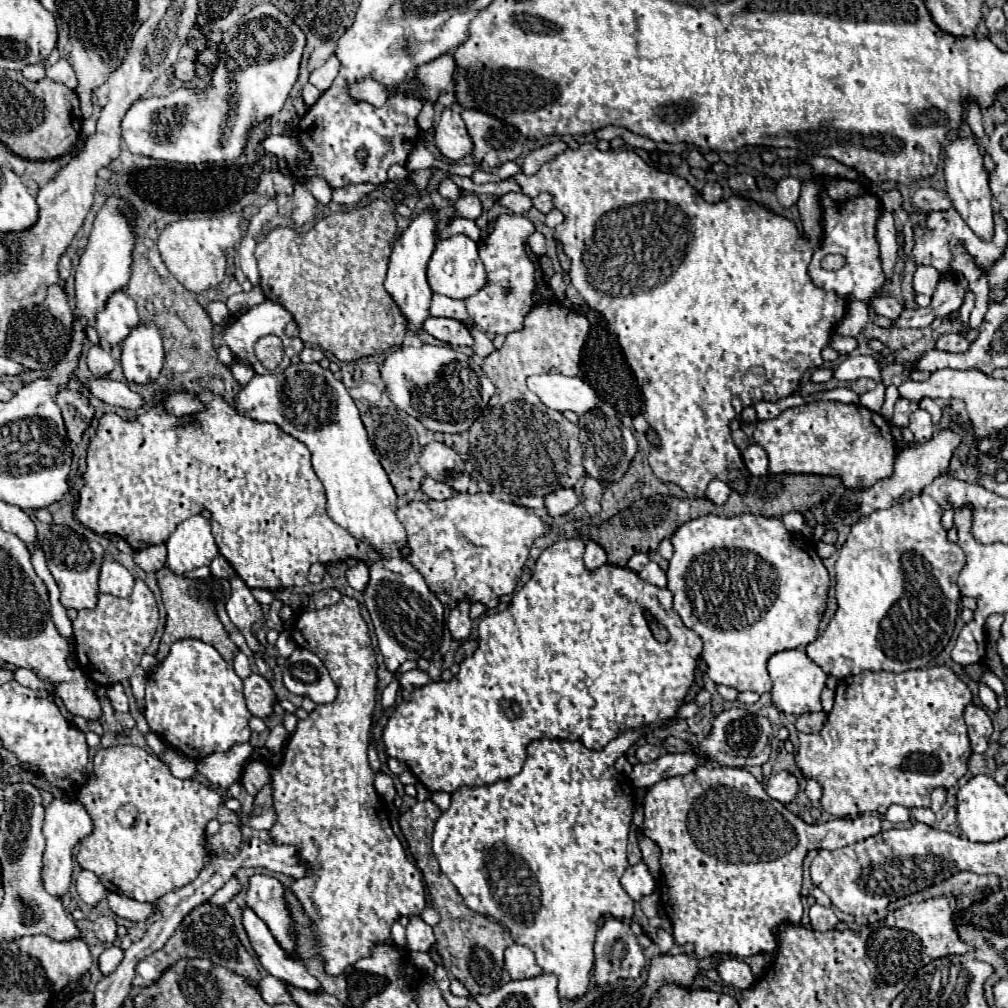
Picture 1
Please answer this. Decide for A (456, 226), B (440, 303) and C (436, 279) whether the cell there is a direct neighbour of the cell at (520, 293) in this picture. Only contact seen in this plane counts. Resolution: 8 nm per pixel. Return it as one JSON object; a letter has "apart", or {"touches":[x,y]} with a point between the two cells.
{"A":{"touches":[483,237]},"B":{"touches":[469,313]},"C":{"touches":[485,272]}}

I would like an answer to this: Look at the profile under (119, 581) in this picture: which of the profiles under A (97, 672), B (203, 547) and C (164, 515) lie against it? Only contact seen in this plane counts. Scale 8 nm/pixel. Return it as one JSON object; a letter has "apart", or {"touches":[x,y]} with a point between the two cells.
{"A":{"touches":[120,596]},"B":"apart","C":"apart"}

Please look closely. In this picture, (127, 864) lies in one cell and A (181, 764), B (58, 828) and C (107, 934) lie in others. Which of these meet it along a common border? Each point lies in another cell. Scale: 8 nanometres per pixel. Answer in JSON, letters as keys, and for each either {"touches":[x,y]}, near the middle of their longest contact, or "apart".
{"A":{"touches":[172,772]},"B":{"touches":[92,828]},"C":"apart"}

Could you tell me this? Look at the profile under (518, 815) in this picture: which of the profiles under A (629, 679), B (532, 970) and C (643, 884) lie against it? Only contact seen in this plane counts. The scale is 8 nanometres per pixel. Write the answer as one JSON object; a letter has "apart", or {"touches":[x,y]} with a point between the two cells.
{"A":{"touches":[552,739]},"B":{"touches":[532,953]},"C":{"touches":[623,887]}}

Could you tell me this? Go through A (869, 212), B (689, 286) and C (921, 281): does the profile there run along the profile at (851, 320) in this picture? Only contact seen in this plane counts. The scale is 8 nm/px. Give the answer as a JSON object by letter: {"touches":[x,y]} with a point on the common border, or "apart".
{"A":{"touches":[859,300]},"B":{"touches":[842,318]},"C":"apart"}

